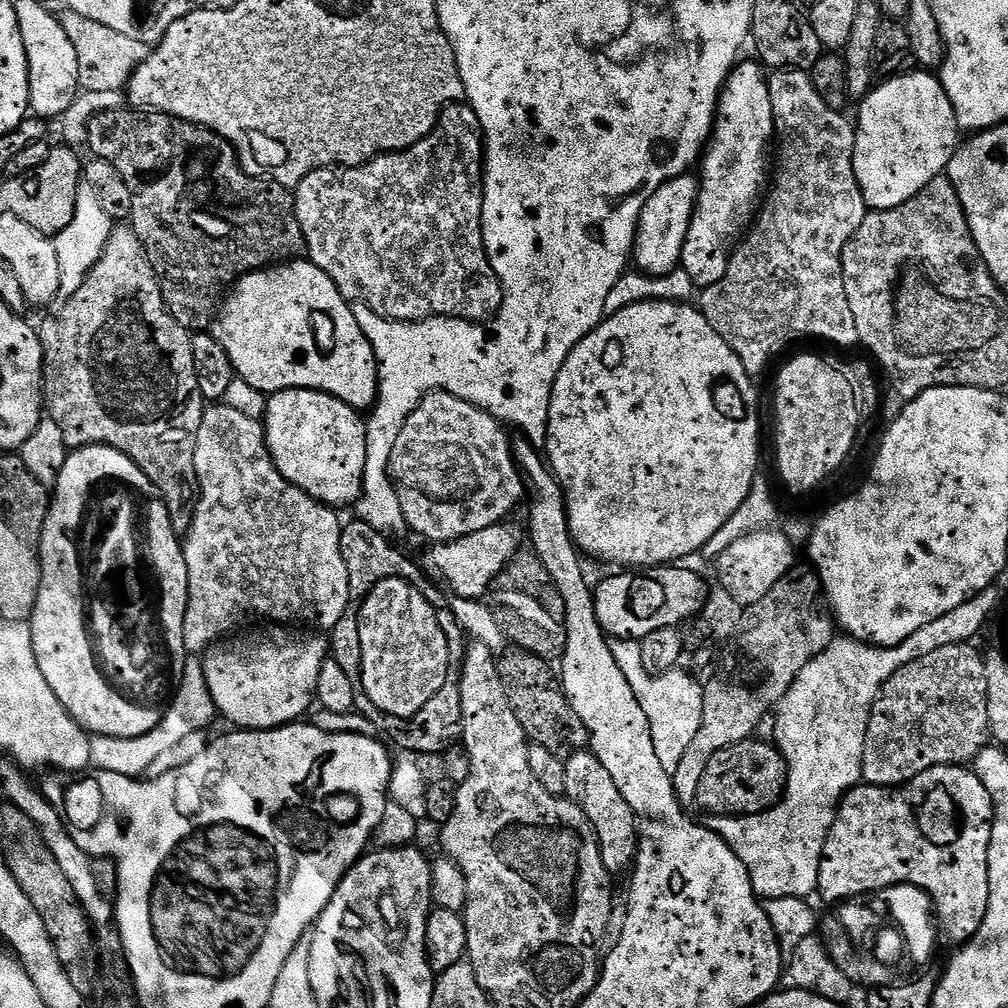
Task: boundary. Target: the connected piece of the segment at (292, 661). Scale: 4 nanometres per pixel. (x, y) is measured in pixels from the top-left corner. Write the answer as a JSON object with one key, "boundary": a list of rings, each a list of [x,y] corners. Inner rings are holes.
{"boundary":[[[292,626],[264,627],[268,628],[229,635],[213,644],[202,656],[206,686],[213,696],[217,713],[221,717],[224,715],[232,726],[240,730],[267,730],[299,721],[303,717],[300,715],[314,704],[318,674],[322,674],[322,666],[330,656],[327,642],[320,637],[323,635],[315,631],[295,632],[295,627]]]}

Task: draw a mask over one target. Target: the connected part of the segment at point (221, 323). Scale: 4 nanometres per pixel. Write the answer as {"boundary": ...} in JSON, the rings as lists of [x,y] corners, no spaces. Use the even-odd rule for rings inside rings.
{"boundary":[[[307,258],[247,272],[234,290],[227,293],[214,325],[214,335],[218,342],[222,342],[222,350],[230,354],[237,377],[262,393],[312,388],[315,392],[330,394],[357,410],[371,409],[380,394],[376,355],[366,334],[362,334],[362,326],[358,326],[354,318],[352,304],[344,299],[331,278]]]}

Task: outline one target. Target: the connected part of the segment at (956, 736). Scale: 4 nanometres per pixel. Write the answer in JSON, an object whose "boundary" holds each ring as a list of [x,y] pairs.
{"boundary":[[[971,643],[955,644],[954,646],[942,646],[942,650],[934,650],[930,654],[922,654],[914,662],[898,669],[892,677],[882,686],[878,698],[872,707],[870,722],[866,730],[866,750],[862,754],[862,780],[866,784],[875,784],[877,788],[895,788],[915,778],[931,768],[938,766],[968,766],[975,761],[976,755],[982,749],[989,747],[990,733],[988,731],[988,691],[986,690],[986,666],[982,656],[972,649]]]}

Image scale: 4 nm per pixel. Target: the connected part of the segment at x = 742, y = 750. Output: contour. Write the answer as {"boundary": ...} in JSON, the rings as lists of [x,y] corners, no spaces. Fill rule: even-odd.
{"boundary":[[[761,738],[743,740],[731,744],[726,750],[718,750],[714,758],[710,758],[710,766],[706,766],[706,774],[702,774],[702,782],[698,786],[696,804],[708,816],[757,816],[768,808],[773,808],[784,797],[788,785],[788,764],[775,743],[768,744]]]}

